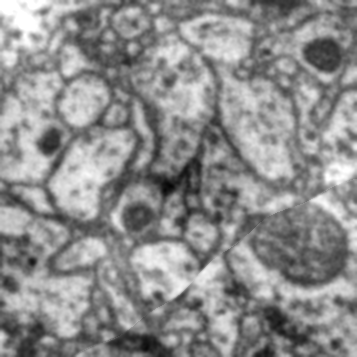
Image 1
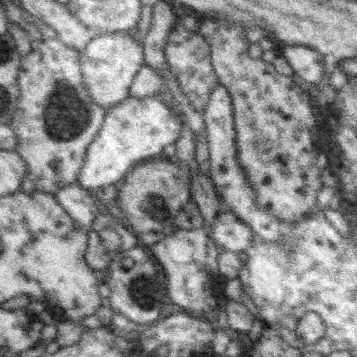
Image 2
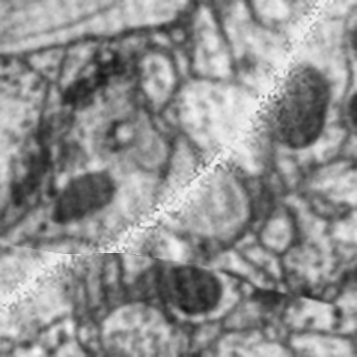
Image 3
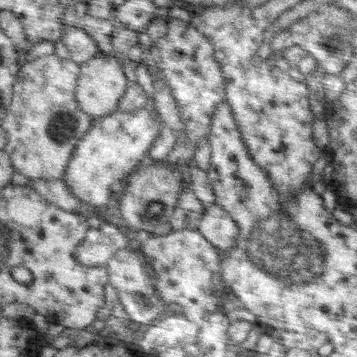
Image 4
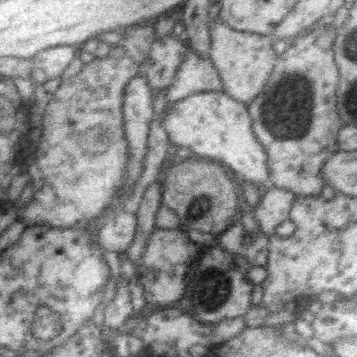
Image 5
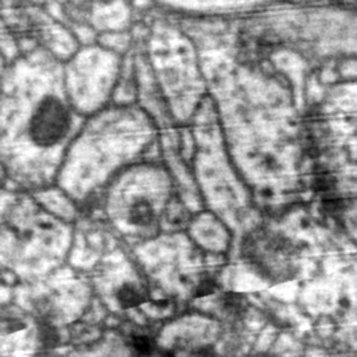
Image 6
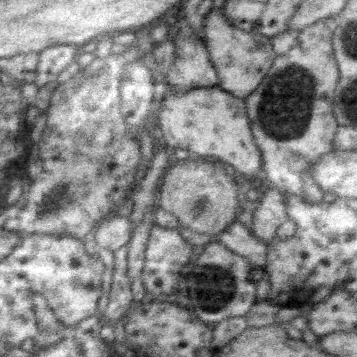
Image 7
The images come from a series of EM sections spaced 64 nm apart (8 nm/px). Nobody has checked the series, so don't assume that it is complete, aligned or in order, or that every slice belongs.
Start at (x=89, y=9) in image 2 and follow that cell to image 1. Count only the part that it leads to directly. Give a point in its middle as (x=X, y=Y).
(x=132, y=22)

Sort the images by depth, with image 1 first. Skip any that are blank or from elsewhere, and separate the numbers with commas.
1, 4, 6, 2, 5, 7, 3

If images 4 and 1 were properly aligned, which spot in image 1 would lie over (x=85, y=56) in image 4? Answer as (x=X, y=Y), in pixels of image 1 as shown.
(x=73, y=65)

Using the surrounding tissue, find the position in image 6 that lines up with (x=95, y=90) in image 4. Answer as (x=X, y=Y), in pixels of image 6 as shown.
(x=80, y=93)

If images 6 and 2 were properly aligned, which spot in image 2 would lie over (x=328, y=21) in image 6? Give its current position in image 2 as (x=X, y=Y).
(x=343, y=18)

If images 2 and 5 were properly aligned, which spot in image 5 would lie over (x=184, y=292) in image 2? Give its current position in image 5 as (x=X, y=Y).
(x=172, y=292)

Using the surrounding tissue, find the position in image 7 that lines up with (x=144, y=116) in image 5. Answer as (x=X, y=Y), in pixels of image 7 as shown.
(x=144, y=116)

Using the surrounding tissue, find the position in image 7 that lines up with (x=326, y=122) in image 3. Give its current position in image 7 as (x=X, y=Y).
(x=314, y=114)

